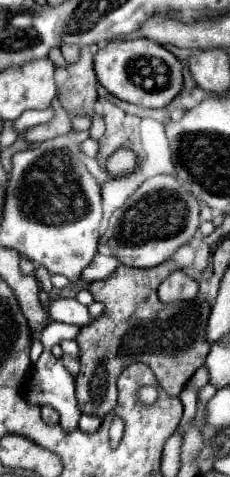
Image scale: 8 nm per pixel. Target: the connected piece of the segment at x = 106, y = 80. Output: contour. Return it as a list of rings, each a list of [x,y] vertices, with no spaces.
[[[146,38],[108,42],[104,48],[98,50],[94,58],[94,70],[96,70],[98,82],[112,96],[144,108],[168,106],[182,92],[182,86],[184,86],[182,62],[164,46]]]

